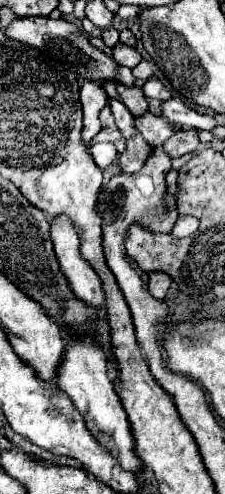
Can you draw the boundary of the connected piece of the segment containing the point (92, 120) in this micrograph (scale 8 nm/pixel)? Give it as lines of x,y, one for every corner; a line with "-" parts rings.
86,82
80,88
80,102
84,108
84,128
82,128
82,140
88,146
90,140
100,132
100,120
98,114
108,102
106,90
96,82

